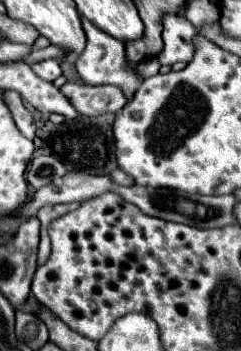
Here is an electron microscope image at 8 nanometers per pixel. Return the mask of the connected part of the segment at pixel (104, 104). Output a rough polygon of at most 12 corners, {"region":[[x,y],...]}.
{"region":[[67,82],[61,92],[81,116],[119,112],[117,86]]}

